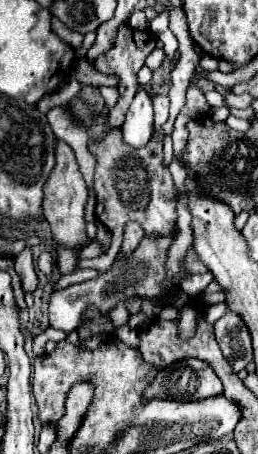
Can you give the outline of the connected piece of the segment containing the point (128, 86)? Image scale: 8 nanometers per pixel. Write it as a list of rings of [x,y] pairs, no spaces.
[[[124,23],[124,25],[120,25],[120,29],[118,29],[118,37],[116,37],[116,41],[114,41],[114,47],[112,47],[110,51],[102,53],[102,55],[96,59],[94,67],[96,67],[98,71],[108,73],[108,75],[116,75],[116,77],[120,79],[120,89],[118,89],[118,91],[120,91],[120,99],[118,99],[118,103],[110,109],[110,115],[108,115],[112,127],[120,127],[120,125],[123,124],[126,111],[128,111],[128,107],[130,107],[130,103],[132,103],[132,95],[134,95],[134,92],[136,94],[136,85],[138,85],[136,73],[138,73],[138,69],[144,65],[144,59],[148,57],[148,53],[150,53],[154,47],[156,47],[156,39],[154,39],[154,35],[152,35],[150,31],[134,29],[134,27],[130,27],[128,23]]]

